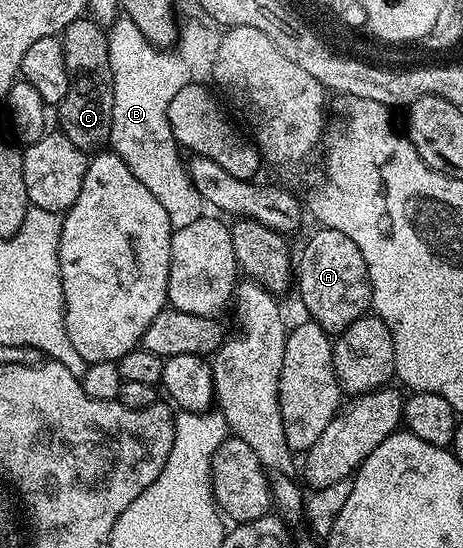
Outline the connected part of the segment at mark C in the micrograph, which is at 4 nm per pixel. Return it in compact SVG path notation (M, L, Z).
M78 18L72 20L65 27L64 32L60 33L59 39L63 46L63 58L67 62L67 94L55 108L57 120L61 123L58 124L59 131L67 138L71 138L71 142L75 142L79 151L96 154L109 144L109 135L111 134L112 76L111 61L108 57L107 32L92 18Z

